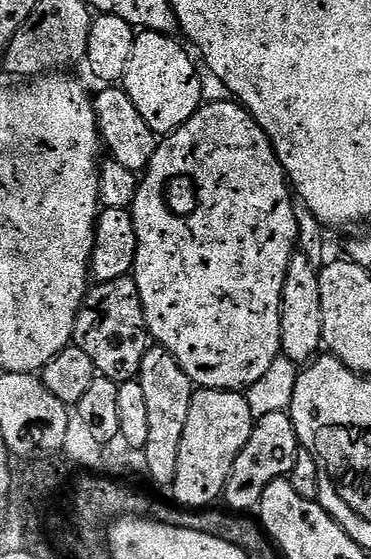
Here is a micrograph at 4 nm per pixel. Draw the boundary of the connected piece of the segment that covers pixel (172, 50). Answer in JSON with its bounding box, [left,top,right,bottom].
[123,30,203,136]

